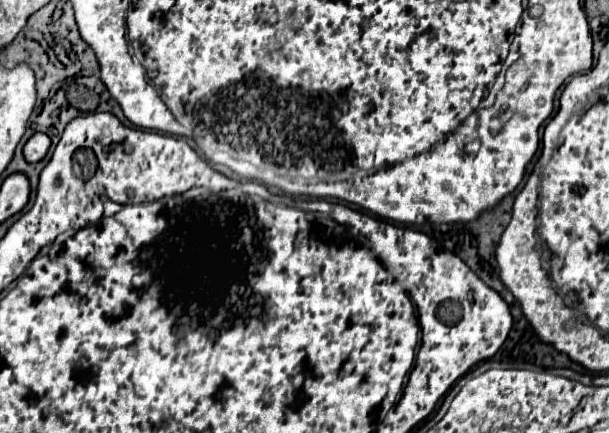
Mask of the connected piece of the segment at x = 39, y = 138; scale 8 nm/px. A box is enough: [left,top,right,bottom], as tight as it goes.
[23,132,51,162]

